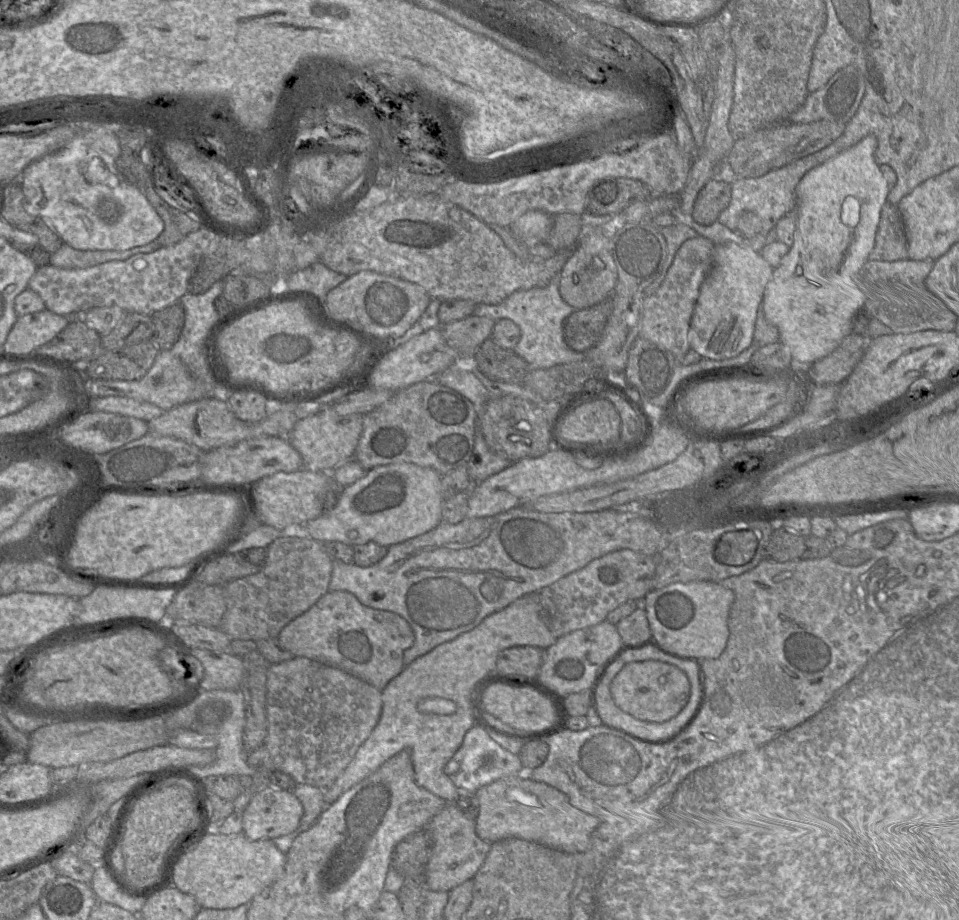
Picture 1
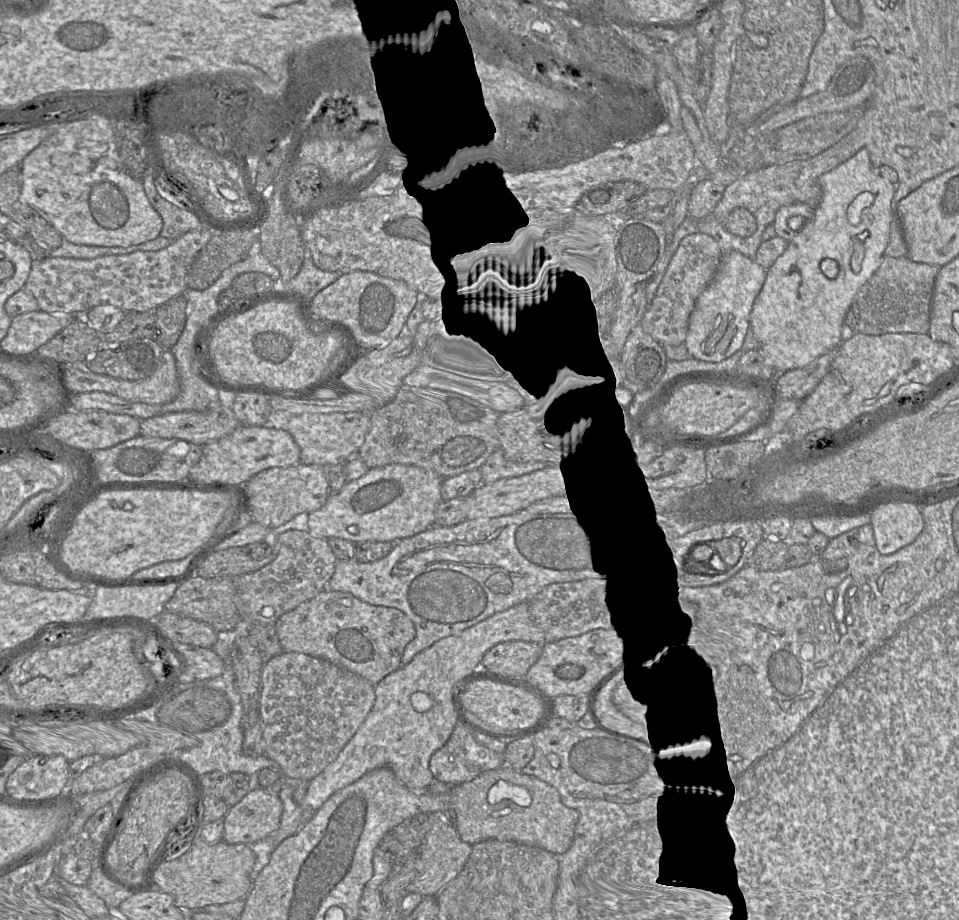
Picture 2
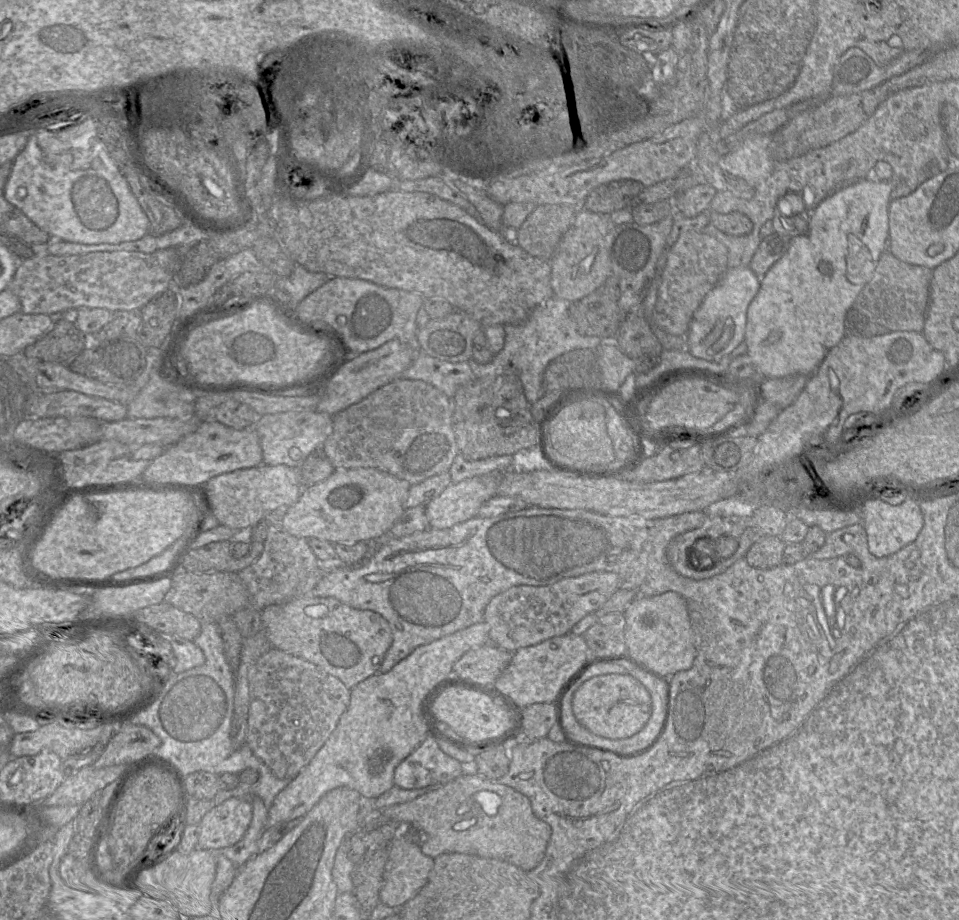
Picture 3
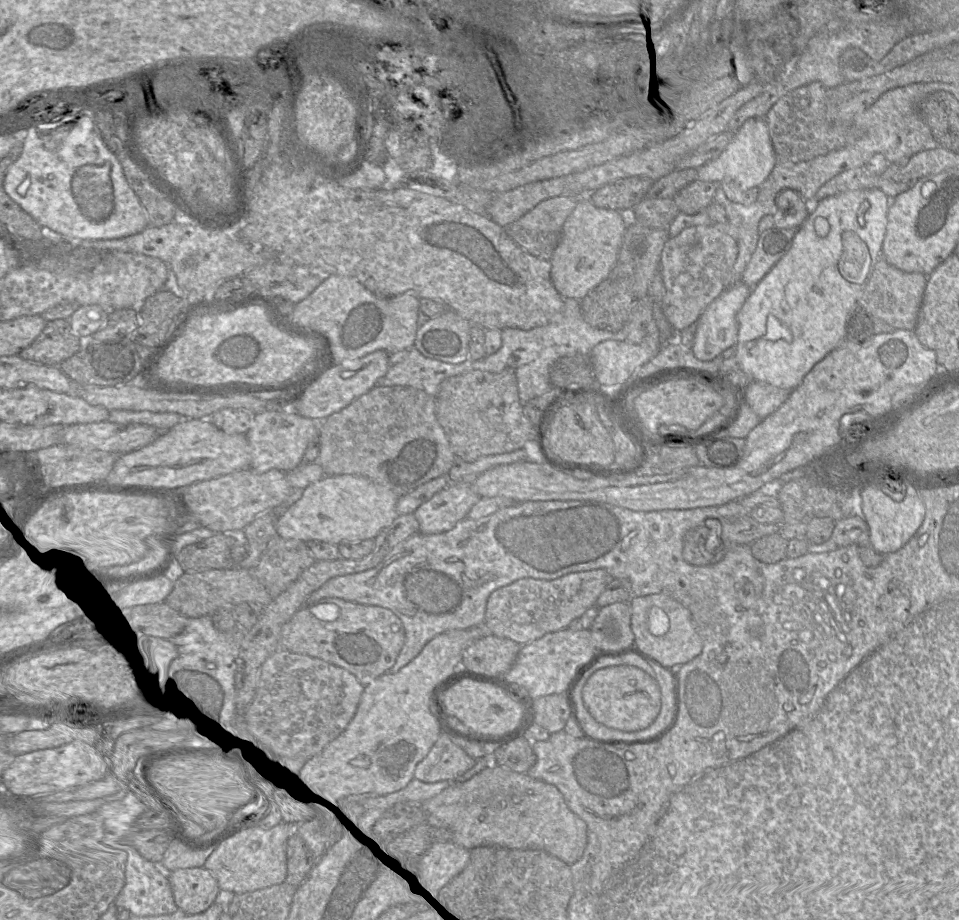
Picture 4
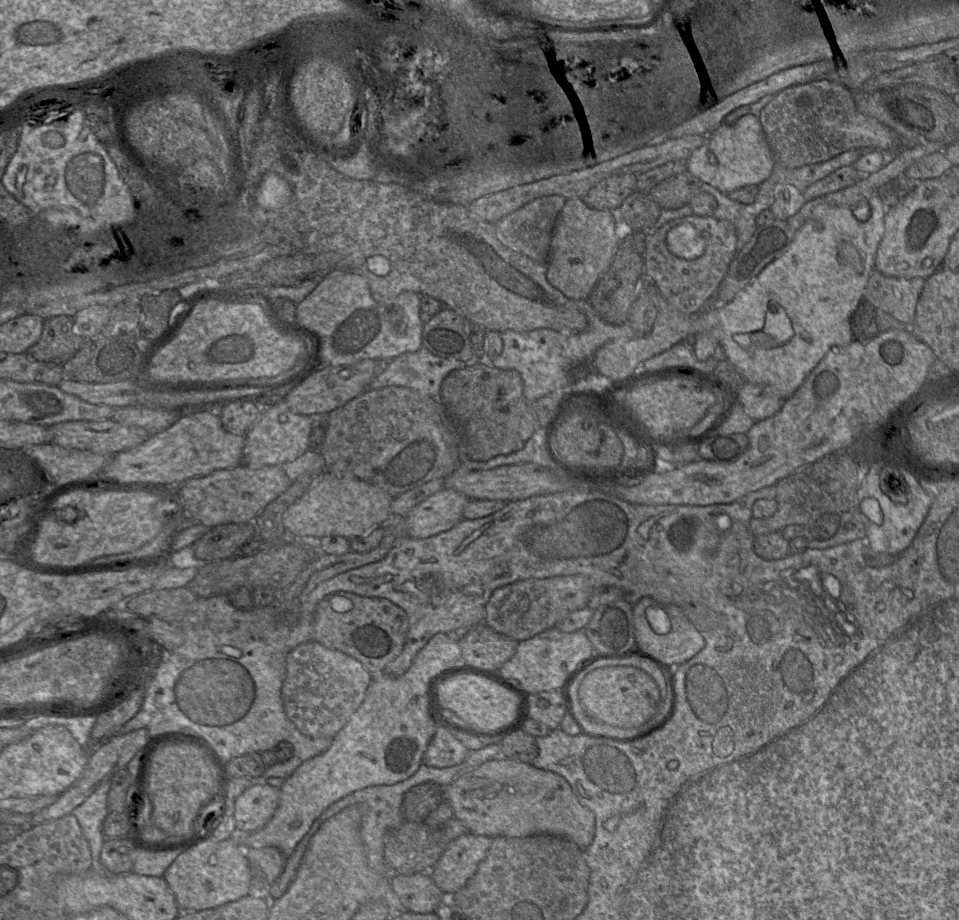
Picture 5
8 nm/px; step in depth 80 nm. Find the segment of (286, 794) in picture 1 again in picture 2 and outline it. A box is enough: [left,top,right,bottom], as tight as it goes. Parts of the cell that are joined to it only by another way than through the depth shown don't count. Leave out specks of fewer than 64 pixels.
[223,786,282,842]

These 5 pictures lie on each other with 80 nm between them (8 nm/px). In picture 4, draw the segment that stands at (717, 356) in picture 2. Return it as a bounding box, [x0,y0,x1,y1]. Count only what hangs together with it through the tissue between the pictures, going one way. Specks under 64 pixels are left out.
[691,281,751,361]

